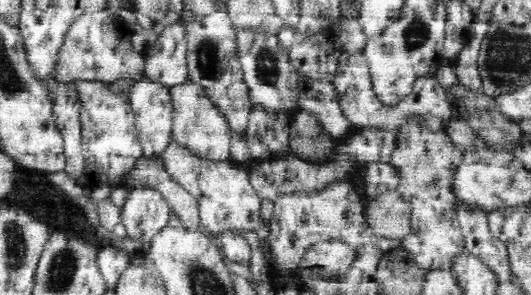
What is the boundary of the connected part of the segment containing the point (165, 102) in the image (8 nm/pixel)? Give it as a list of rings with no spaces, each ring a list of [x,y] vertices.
[[[142,78],[135,84],[135,88],[129,94],[130,107],[135,117],[136,131],[142,144],[142,156],[146,160],[155,160],[162,157],[169,144],[174,142],[173,134],[173,97],[166,86]]]

